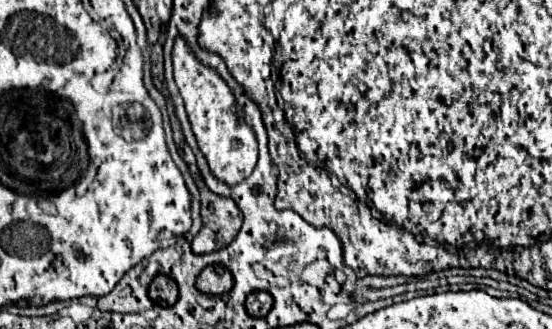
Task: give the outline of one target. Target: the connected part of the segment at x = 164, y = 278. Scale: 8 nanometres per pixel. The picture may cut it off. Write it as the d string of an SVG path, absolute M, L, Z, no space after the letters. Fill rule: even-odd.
M156 275L154 281L150 283L148 295L152 303L158 303L160 307L172 307L178 299L178 285L168 275Z

